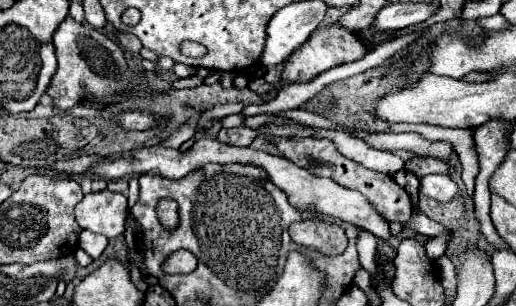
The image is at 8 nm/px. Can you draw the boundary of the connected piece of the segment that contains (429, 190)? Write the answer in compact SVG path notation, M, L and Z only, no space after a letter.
M428 174L419 179L419 191L429 198L446 203L458 196L458 186L446 174Z

